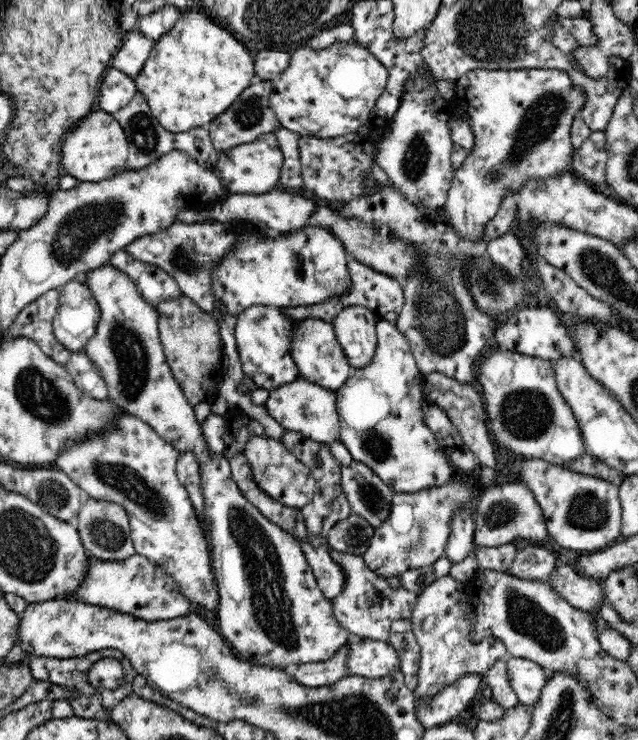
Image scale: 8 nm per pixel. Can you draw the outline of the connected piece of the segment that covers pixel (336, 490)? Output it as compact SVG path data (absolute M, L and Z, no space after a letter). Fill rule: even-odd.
M286 431L283 443L300 462L305 462L310 467L312 476L316 481L316 492L312 502L301 508L306 533L308 533L308 537L327 537L329 530L336 522L349 518L350 514L353 513L341 485L340 463L334 458L327 444L306 439L302 433Z

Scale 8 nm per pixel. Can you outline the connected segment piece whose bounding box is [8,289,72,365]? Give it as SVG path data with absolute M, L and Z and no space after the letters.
M54 289L28 304L8 330L8 337L31 338L52 360L64 365L72 350L56 341L52 322L59 310L60 290Z

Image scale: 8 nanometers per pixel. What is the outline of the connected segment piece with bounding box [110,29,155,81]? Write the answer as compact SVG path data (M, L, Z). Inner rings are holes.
M134 29L127 32L119 50L111 59L110 67L128 75L133 81L140 74L155 40Z

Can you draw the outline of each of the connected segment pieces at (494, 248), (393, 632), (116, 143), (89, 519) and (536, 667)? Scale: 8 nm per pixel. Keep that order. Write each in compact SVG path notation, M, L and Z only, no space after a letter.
M508 230L498 238L492 238L486 244L486 254L500 266L500 269L518 277L523 272L523 261L527 259L527 251L517 232Z
M411 619L395 620L391 624L389 643L398 651L404 684L414 691L418 684L420 647L413 633Z
M95 108L92 114L88 114L65 136L66 138L62 138L64 146L61 148L62 173L74 176L78 181L100 182L127 169L128 141L120 123L114 119L112 113Z
M86 497L81 504L78 517L78 528L84 549L92 558L109 560L110 562L122 562L136 554L136 549L130 538L130 521L124 507L108 501L98 501L92 497Z
M516 656L506 660L506 668L509 683L517 694L519 704L530 710L546 684L545 670L540 663Z

